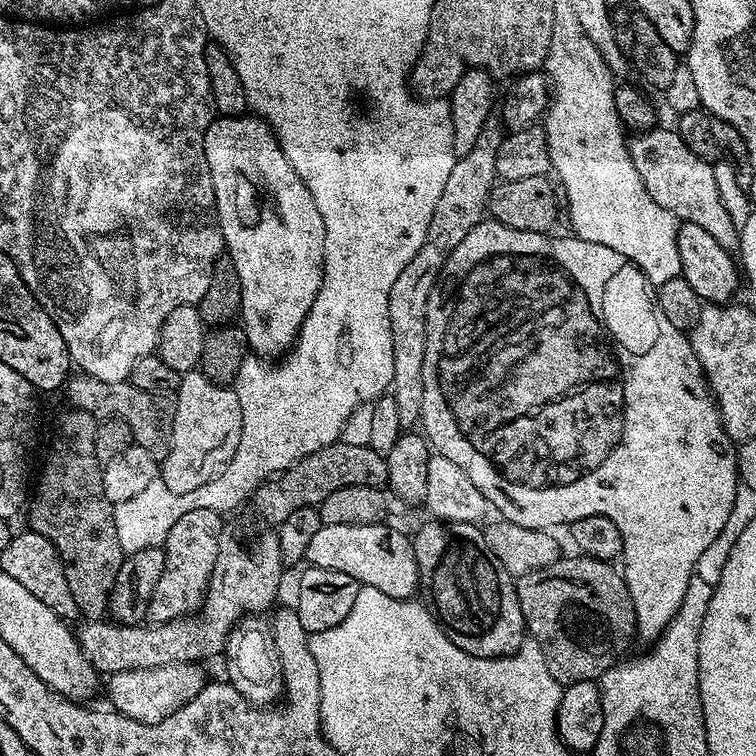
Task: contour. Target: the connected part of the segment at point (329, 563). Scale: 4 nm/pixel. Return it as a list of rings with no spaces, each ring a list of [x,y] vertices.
[[[388,522],[366,526],[321,524],[318,534],[310,538],[310,546],[306,546],[304,560],[317,568],[342,570],[342,574],[350,574],[363,587],[382,590],[390,598],[413,599],[421,591],[414,546],[407,535],[392,532],[390,525]]]

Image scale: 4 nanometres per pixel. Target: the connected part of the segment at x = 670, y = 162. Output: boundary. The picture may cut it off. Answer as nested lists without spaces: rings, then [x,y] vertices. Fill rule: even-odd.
[[[655,126],[628,140],[628,153],[634,162],[634,170],[638,170],[638,178],[642,178],[642,186],[646,186],[646,194],[650,194],[650,198],[654,198],[654,202],[658,202],[663,209],[670,210],[677,221],[702,226],[702,230],[718,238],[723,248],[739,249],[738,220],[724,205],[724,196],[720,193],[720,184],[712,169],[715,167],[709,161],[698,158],[698,154],[682,142],[679,132],[668,128]]]

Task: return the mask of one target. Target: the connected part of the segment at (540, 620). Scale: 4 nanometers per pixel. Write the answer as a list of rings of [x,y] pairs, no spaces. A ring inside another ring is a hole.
[[[583,554],[573,555],[569,560],[561,558],[550,566],[527,572],[516,580],[516,593],[522,606],[527,635],[536,640],[538,646],[542,646],[542,654],[546,654],[546,666],[550,666],[550,674],[554,674],[562,686],[587,680],[599,681],[623,657],[620,655],[636,636],[634,602],[623,575],[617,569],[615,572],[609,561]]]

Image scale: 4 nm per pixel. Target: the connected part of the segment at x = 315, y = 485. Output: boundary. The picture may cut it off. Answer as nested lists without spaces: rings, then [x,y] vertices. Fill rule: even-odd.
[[[337,442],[322,450],[314,450],[294,466],[267,480],[256,489],[254,501],[256,508],[269,520],[269,525],[279,526],[294,510],[309,506],[319,506],[334,490],[342,486],[370,486],[383,489],[388,482],[388,462],[368,446],[350,446]]]

